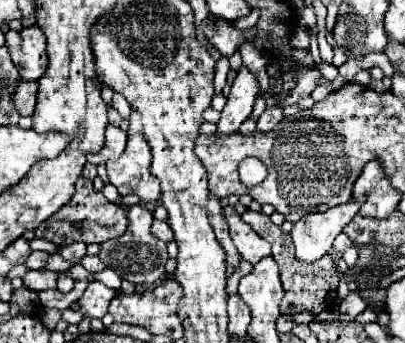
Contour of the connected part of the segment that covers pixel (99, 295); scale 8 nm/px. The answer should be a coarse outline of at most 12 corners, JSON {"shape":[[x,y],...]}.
{"shape":[[90,282],[78,300],[90,318],[102,318],[116,296],[102,282]]}

